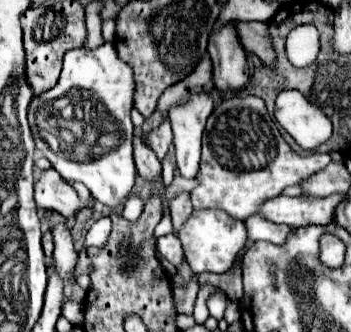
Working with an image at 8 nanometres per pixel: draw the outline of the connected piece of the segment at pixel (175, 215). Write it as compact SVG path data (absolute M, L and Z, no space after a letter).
M181 193L171 201L171 219L173 219L173 229L179 231L185 221L191 217L193 207L189 205L189 193Z

